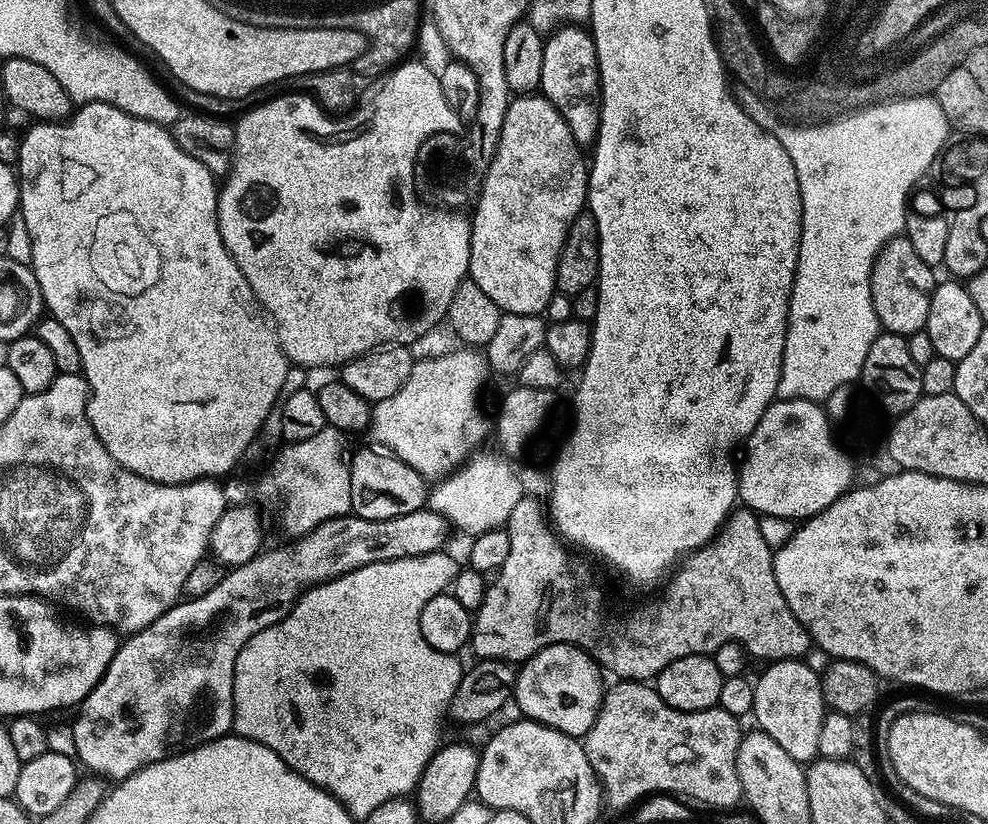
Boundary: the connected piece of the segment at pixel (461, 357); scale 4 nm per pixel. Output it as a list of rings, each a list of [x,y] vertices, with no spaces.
[[[461,350],[458,352],[452,352],[449,356],[443,356],[442,358],[436,358],[434,360],[418,360],[412,365],[412,373],[410,378],[406,380],[402,386],[402,390],[398,390],[398,394],[394,394],[390,398],[385,400],[377,400],[374,404],[374,409],[372,411],[372,423],[370,425],[370,433],[377,445],[381,449],[391,450],[393,455],[399,457],[400,460],[404,460],[410,465],[414,470],[418,470],[421,476],[425,478],[431,478],[431,476],[436,476],[435,478],[444,478],[449,475],[453,470],[460,467],[465,460],[480,446],[478,445],[484,438],[484,435],[489,435],[490,424],[484,421],[484,416],[480,413],[480,404],[476,399],[480,396],[480,387],[484,384],[484,372],[486,373],[485,363],[475,356],[475,351],[472,350]]]

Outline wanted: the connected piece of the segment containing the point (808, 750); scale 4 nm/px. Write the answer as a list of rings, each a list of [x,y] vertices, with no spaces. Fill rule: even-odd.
[[[803,659],[778,660],[767,665],[760,680],[755,681],[756,693],[751,715],[756,716],[759,731],[770,734],[790,758],[801,762],[811,762],[818,756],[818,734],[822,731],[822,722],[826,705],[820,676]]]

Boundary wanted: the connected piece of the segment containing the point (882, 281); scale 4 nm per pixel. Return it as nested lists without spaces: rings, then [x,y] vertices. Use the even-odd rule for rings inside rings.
[[[901,234],[893,238],[876,255],[872,267],[872,301],[880,327],[896,336],[910,337],[923,329],[930,314],[930,298],[938,283],[937,273],[918,258],[914,246],[910,246],[907,236]]]

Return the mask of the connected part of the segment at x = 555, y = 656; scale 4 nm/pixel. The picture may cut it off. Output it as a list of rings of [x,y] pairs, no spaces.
[[[555,644],[542,649],[536,656],[523,661],[516,674],[514,699],[520,708],[521,717],[536,720],[567,736],[583,738],[590,726],[594,726],[594,718],[598,714],[600,701],[603,700],[606,691],[605,685],[600,685],[599,671],[601,672],[601,669],[597,661],[585,649],[575,644]]]

